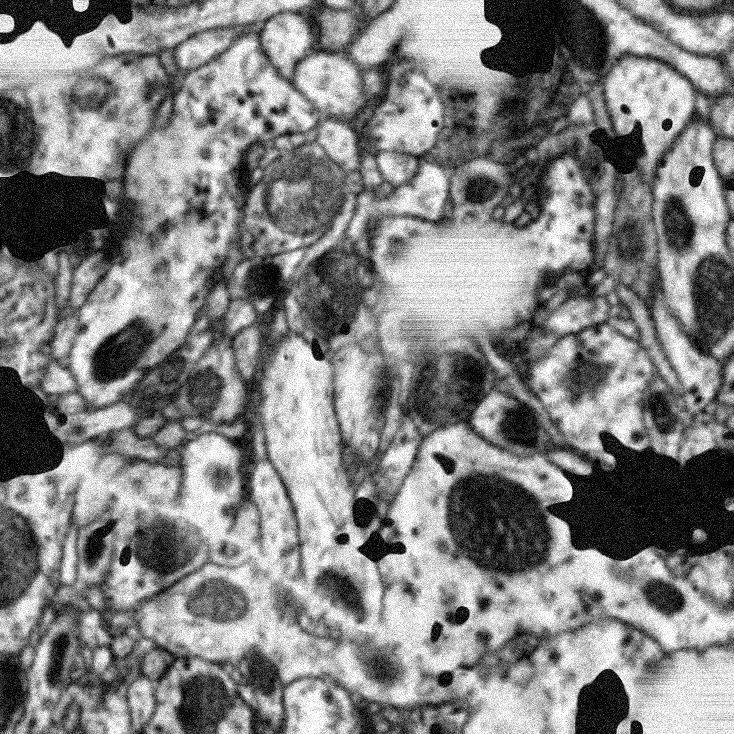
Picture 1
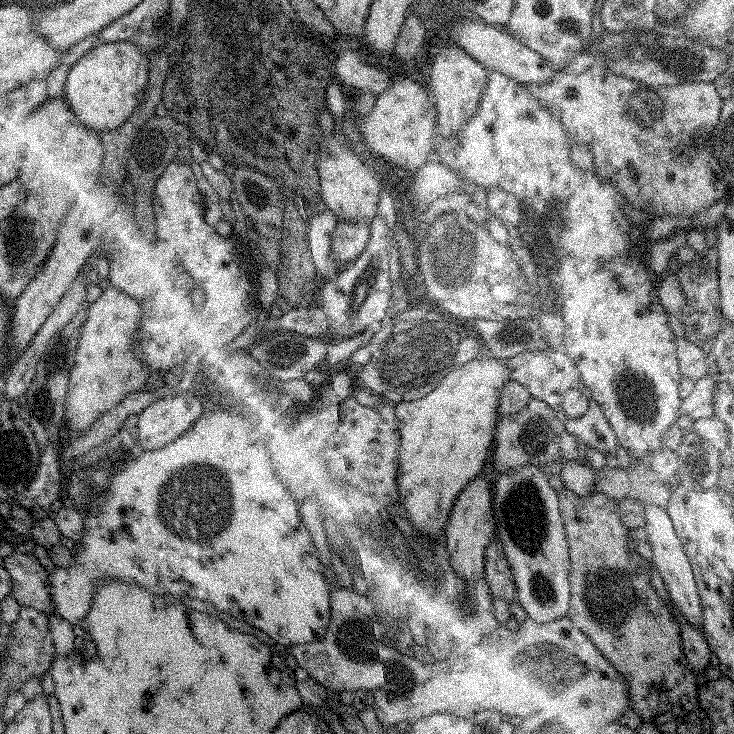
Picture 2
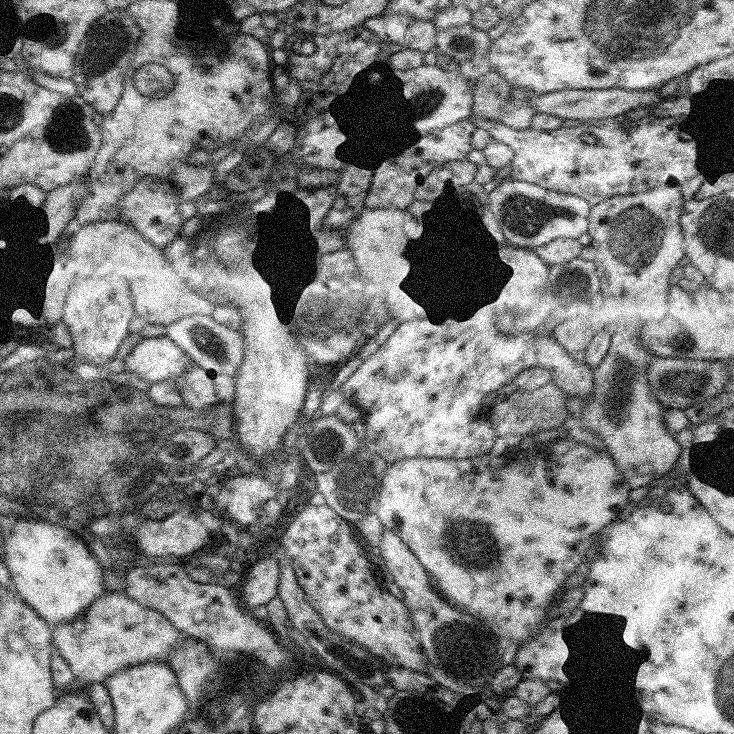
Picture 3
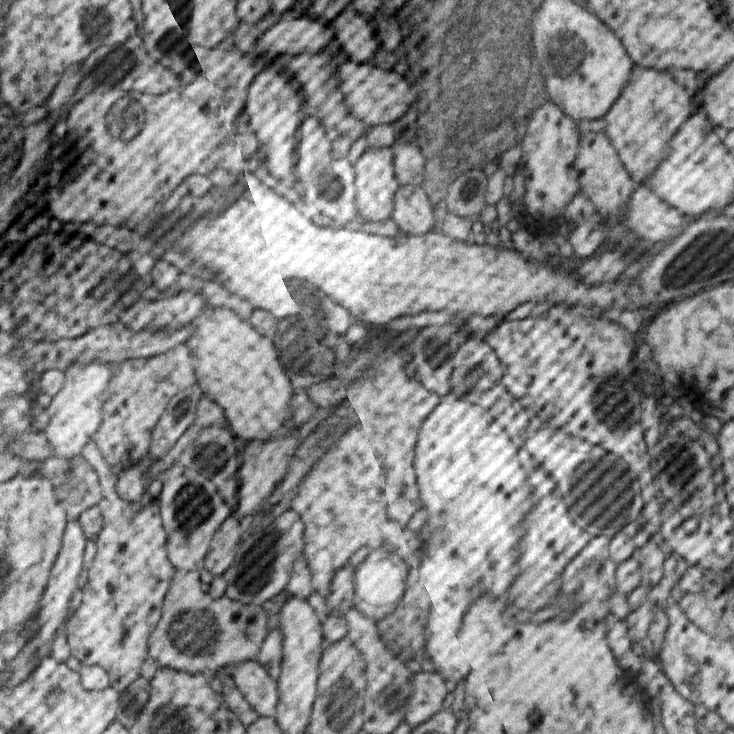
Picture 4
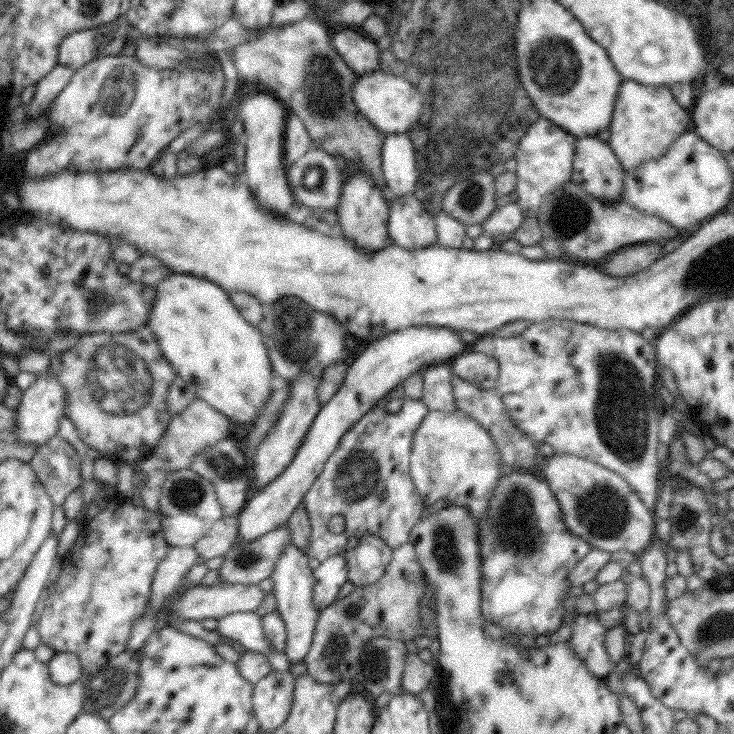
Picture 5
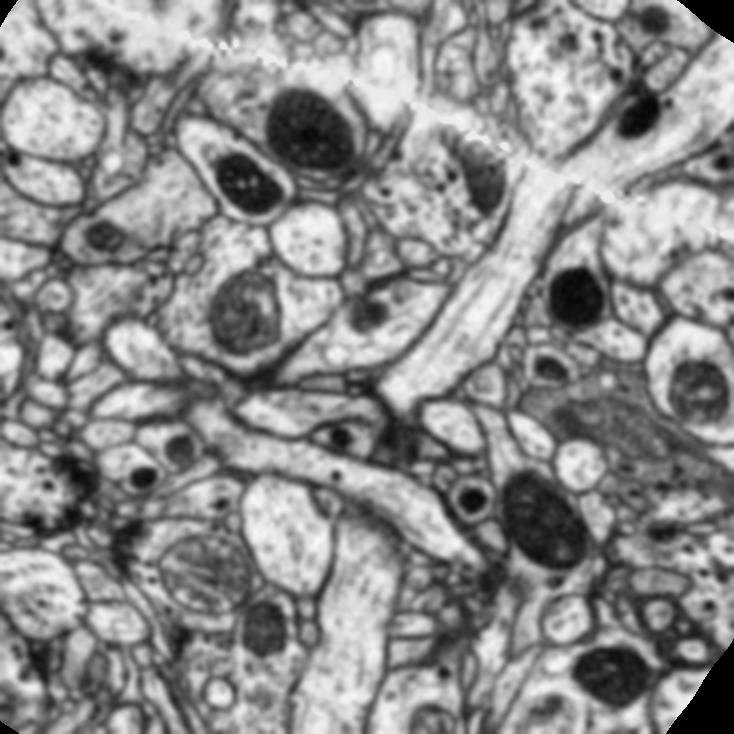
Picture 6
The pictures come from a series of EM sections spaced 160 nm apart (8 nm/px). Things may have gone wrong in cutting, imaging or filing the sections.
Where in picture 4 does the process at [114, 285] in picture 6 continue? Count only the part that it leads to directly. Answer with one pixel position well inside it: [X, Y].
[340, 601]

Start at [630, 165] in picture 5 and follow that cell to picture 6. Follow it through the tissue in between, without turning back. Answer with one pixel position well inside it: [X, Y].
[711, 286]

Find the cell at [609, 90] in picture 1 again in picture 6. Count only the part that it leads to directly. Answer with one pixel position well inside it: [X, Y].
[692, 379]

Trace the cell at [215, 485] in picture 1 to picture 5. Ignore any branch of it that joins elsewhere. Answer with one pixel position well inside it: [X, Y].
[190, 507]

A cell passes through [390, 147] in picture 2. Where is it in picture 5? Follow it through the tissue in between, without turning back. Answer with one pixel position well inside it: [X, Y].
[390, 104]

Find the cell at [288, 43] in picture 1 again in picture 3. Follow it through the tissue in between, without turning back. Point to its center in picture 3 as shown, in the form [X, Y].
[109, 252]

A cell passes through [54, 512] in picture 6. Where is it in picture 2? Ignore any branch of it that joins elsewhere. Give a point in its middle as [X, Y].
[616, 610]

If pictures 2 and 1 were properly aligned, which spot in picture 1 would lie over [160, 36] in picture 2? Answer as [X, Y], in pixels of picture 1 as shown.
[577, 45]

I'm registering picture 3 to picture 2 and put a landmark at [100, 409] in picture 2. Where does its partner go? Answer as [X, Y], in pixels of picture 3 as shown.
[384, 623]

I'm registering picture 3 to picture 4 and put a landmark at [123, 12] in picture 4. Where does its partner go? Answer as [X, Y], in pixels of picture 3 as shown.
[44, 50]

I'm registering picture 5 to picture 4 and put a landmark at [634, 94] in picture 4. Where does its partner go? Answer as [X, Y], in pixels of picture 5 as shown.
[640, 116]

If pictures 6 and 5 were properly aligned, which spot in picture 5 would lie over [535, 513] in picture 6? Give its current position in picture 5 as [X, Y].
[327, 110]

